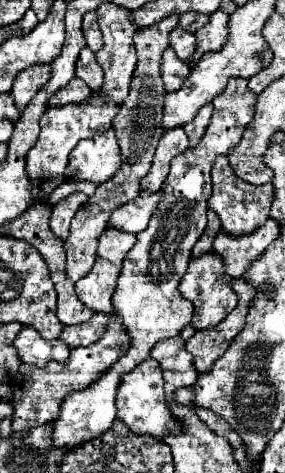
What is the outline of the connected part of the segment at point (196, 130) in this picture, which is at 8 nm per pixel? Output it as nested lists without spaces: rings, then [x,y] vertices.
[[[204,104],[204,108],[200,108],[196,118],[192,122],[184,124],[184,130],[186,130],[188,140],[190,140],[190,148],[194,148],[202,140],[206,128],[208,128],[208,122],[212,118],[212,112],[214,112],[214,106],[212,104]]]

